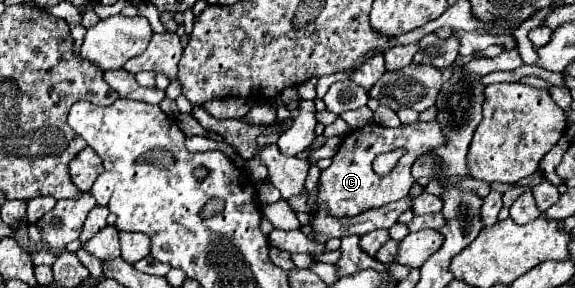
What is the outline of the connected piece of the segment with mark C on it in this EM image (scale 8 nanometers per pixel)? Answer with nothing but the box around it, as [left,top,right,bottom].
[318,122,446,218]

